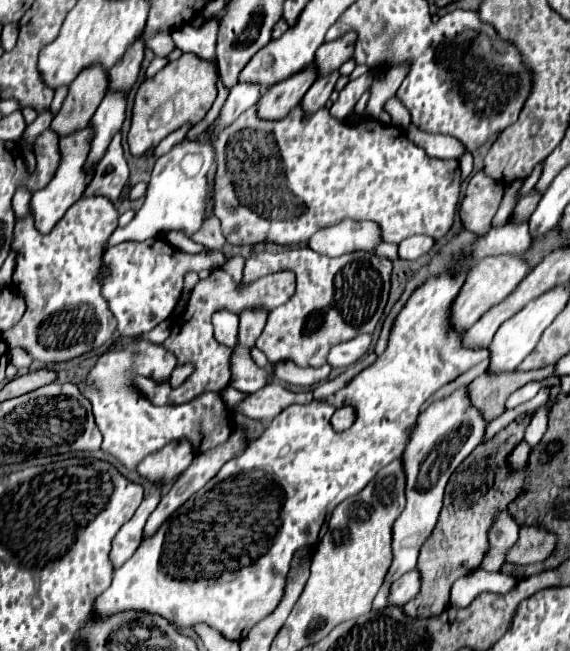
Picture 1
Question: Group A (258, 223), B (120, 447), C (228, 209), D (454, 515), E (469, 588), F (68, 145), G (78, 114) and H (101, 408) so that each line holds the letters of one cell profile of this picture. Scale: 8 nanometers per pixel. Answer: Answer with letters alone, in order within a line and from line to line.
A C
B H
D
E
F
G

